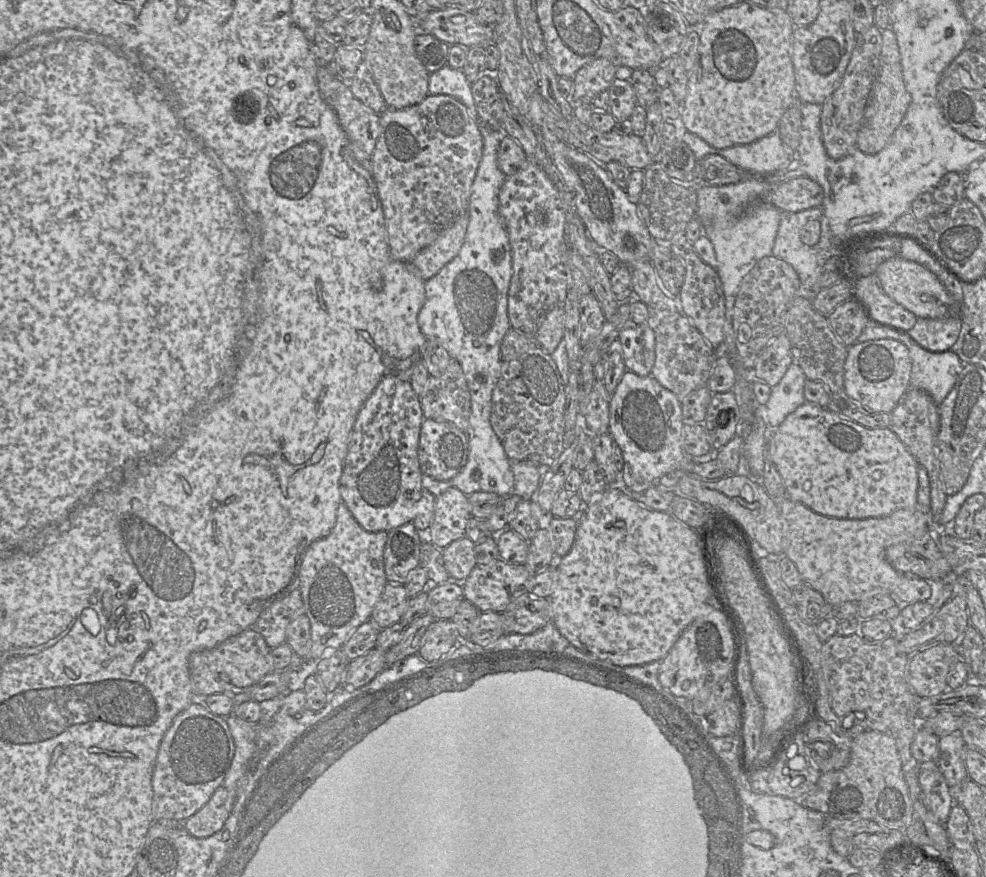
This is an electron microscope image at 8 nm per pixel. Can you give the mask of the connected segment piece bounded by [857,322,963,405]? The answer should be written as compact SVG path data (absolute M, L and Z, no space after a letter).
M870 322L863 330L857 339L857 343L881 339L894 339L902 342L908 348L911 358L910 387L925 391L931 396L936 405L940 405L955 386L962 371L963 363L959 357L951 350L944 352L930 352L925 350L906 332L875 322Z

